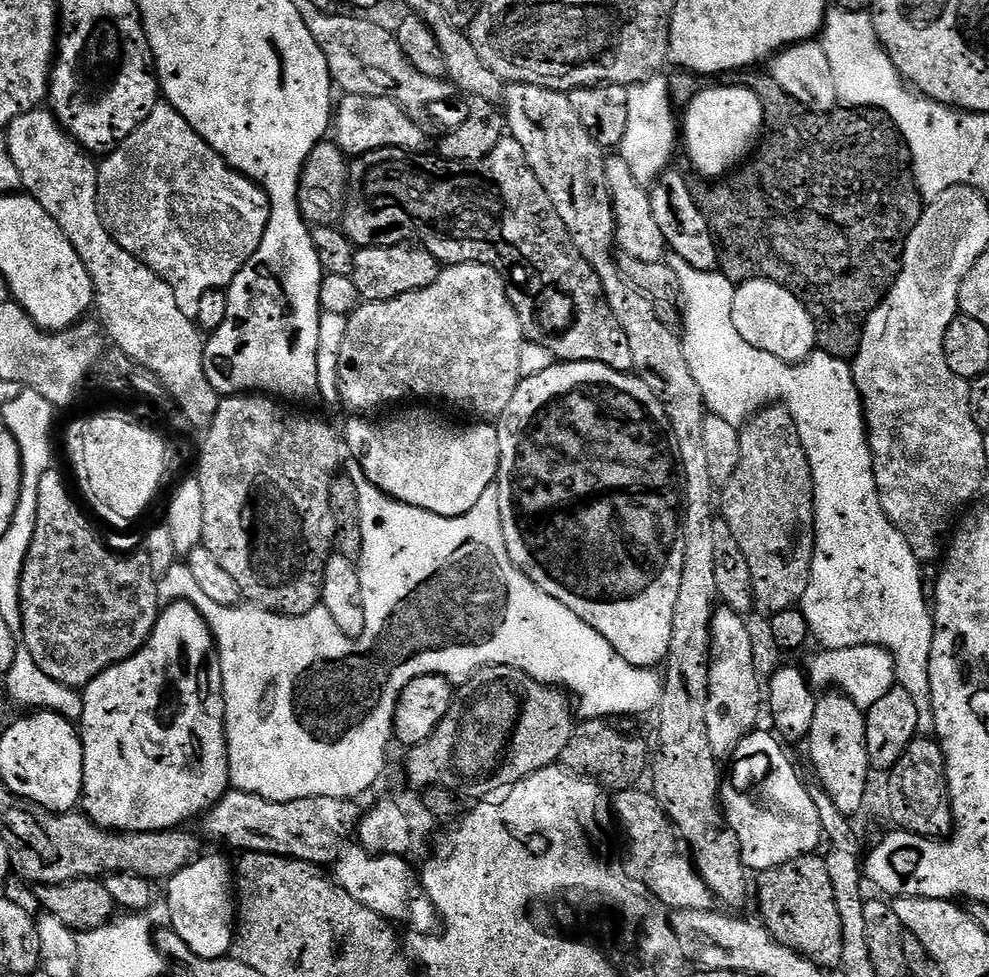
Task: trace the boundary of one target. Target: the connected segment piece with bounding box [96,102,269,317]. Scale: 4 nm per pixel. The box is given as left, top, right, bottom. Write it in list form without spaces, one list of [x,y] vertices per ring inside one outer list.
[[[158,102],[154,106],[154,110],[150,110],[150,118],[146,118],[146,122],[142,122],[142,126],[138,126],[138,130],[134,130],[134,134],[126,137],[114,151],[107,153],[99,161],[96,201],[100,207],[102,222],[106,226],[106,230],[116,239],[118,246],[122,246],[122,250],[134,254],[134,258],[138,258],[147,268],[154,270],[154,274],[161,276],[170,286],[170,290],[174,290],[178,310],[182,310],[182,314],[190,317],[195,317],[198,302],[202,302],[202,294],[206,294],[215,288],[227,289],[228,285],[242,270],[242,266],[246,266],[246,262],[250,262],[250,258],[254,258],[254,254],[266,234],[266,226],[268,225],[268,196],[260,189],[260,185],[255,184],[252,180],[247,180],[243,174],[233,170],[192,129],[190,122],[186,122],[186,118],[182,118],[182,114],[178,114],[178,110],[174,110],[174,106],[167,102]]]

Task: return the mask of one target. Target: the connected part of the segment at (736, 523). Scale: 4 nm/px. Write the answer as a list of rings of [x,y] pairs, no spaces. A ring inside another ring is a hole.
[[[761,408],[740,428],[738,466],[730,482],[723,485],[718,508],[722,518],[728,523],[732,539],[738,542],[738,546],[742,546],[742,554],[746,554],[746,566],[750,566],[755,611],[765,612],[765,617],[771,618],[782,610],[797,607],[800,599],[806,594],[806,586],[810,586],[810,570],[816,549],[816,507],[808,455],[802,446],[798,426],[787,408]]]

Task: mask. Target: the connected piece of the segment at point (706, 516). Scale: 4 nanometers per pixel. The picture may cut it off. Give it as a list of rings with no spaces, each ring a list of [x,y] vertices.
[[[508,84],[502,97],[502,108],[506,113],[507,131],[525,150],[526,163],[542,184],[543,189],[549,194],[554,210],[557,212],[557,218],[565,223],[569,239],[584,257],[589,269],[594,274],[598,274],[600,289],[604,292],[604,301],[610,306],[614,318],[618,318],[618,326],[626,330],[626,339],[630,341],[633,369],[640,379],[646,382],[646,386],[650,386],[658,402],[662,402],[662,410],[666,410],[666,418],[670,422],[672,443],[676,449],[676,458],[684,485],[686,550],[682,558],[682,586],[678,586],[678,603],[674,605],[674,630],[670,638],[666,667],[663,669],[665,672],[662,672],[664,692],[660,695],[658,709],[660,733],[656,736],[656,744],[654,740],[654,759],[650,764],[650,780],[652,776],[650,788],[656,801],[662,806],[668,819],[672,821],[672,827],[676,829],[681,840],[688,845],[692,863],[696,865],[698,874],[706,882],[713,897],[717,901],[725,900],[728,904],[740,904],[747,898],[748,892],[750,896],[749,873],[742,862],[738,838],[724,817],[720,798],[721,765],[717,761],[714,750],[710,750],[710,738],[706,735],[708,655],[712,649],[712,614],[718,604],[714,582],[714,542],[716,541],[714,522],[718,518],[718,508],[714,501],[718,496],[718,485],[710,478],[710,466],[706,459],[706,449],[704,449],[702,422],[706,409],[702,390],[698,382],[694,382],[694,374],[690,374],[690,365],[686,362],[681,337],[671,332],[666,326],[662,326],[652,301],[640,293],[631,282],[625,280],[623,274],[620,273],[616,247],[616,219],[604,169],[606,152],[598,146],[598,142],[594,142],[594,138],[590,138],[586,126],[578,122],[578,114],[574,114],[567,95],[563,92],[546,90],[542,86]]]

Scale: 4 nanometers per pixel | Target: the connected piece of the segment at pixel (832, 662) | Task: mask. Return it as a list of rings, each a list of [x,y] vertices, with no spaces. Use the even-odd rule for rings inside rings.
[[[850,646],[849,648],[834,648],[831,650],[816,650],[808,660],[806,667],[808,683],[820,690],[832,690],[842,693],[854,706],[867,710],[877,702],[882,702],[892,688],[897,687],[894,658],[885,648],[878,646]]]

